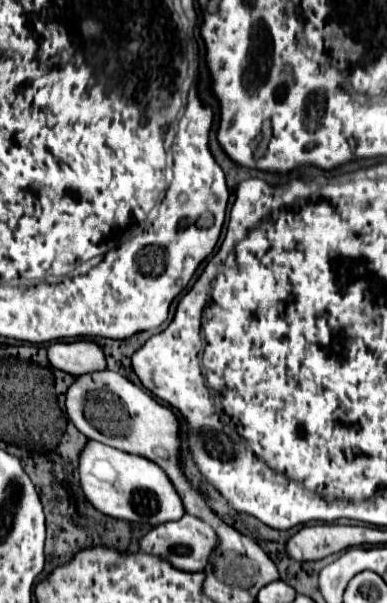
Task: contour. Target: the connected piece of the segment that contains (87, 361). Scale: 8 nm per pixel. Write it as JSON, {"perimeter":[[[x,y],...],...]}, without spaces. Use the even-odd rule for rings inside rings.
{"perimeter":[[[90,340],[52,342],[48,344],[46,352],[48,352],[48,362],[56,370],[62,370],[74,376],[106,368],[102,348]]]}

